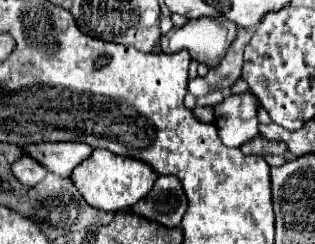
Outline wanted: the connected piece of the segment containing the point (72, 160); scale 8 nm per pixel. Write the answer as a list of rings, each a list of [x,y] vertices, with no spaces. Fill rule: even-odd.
[[[39,142],[39,144],[27,144],[23,152],[35,158],[49,172],[57,176],[69,176],[73,168],[93,152],[93,148],[81,142],[63,142],[63,144]]]

